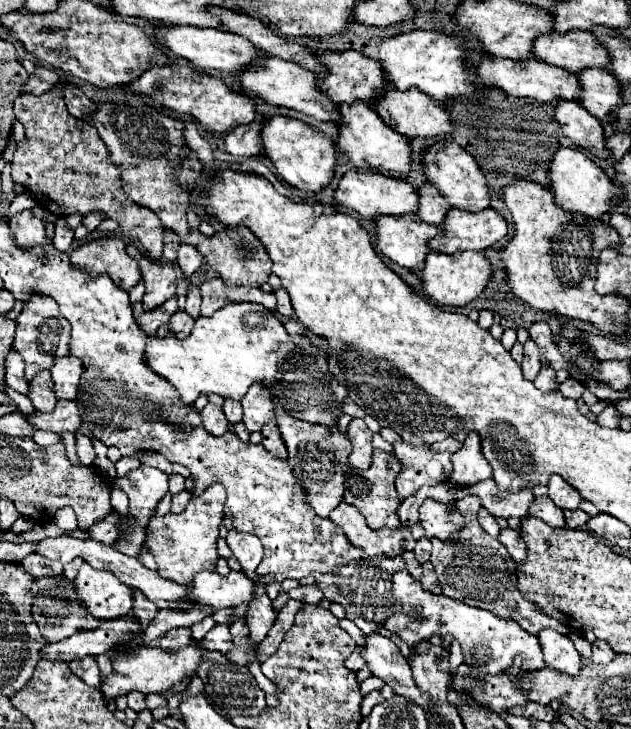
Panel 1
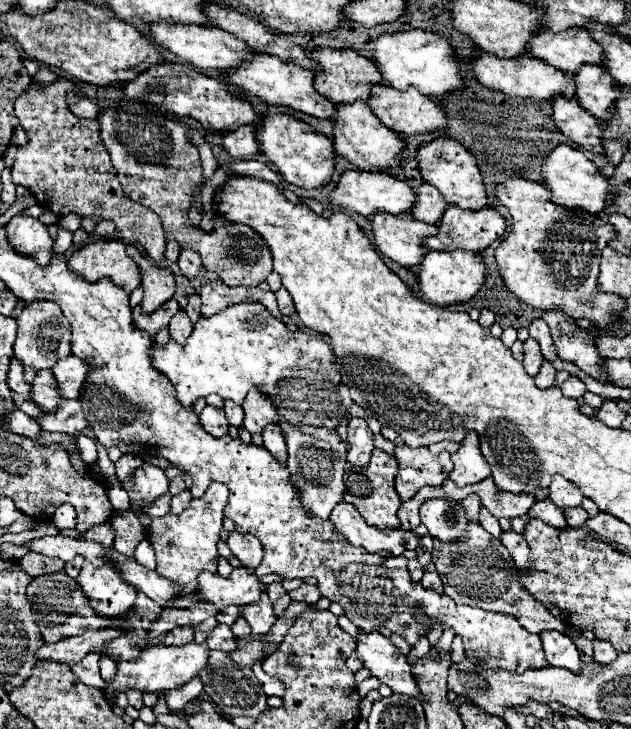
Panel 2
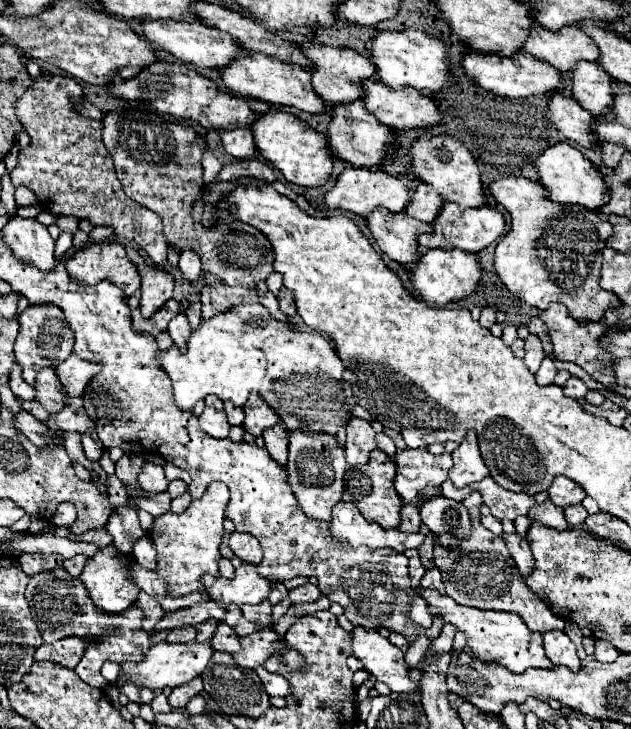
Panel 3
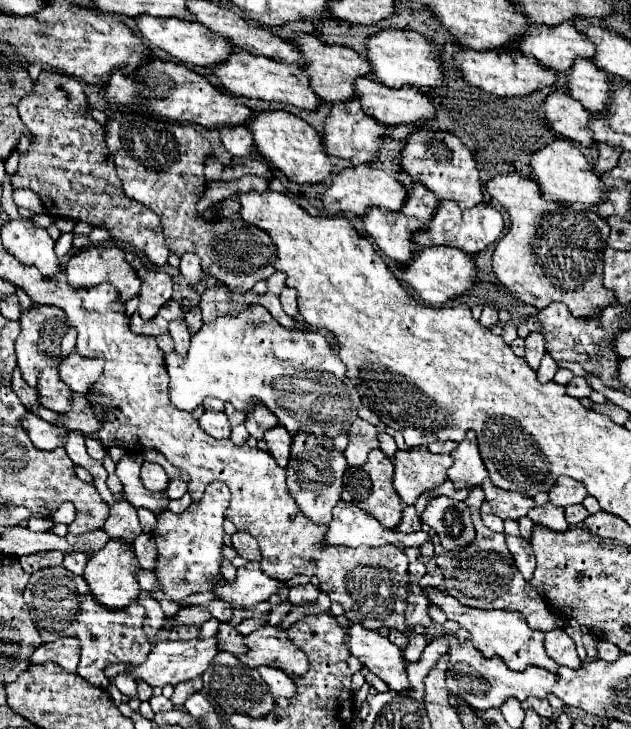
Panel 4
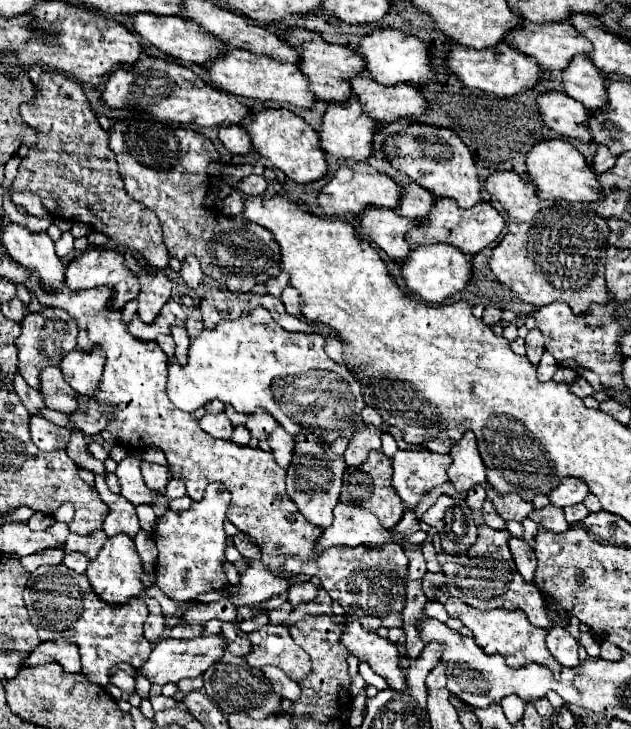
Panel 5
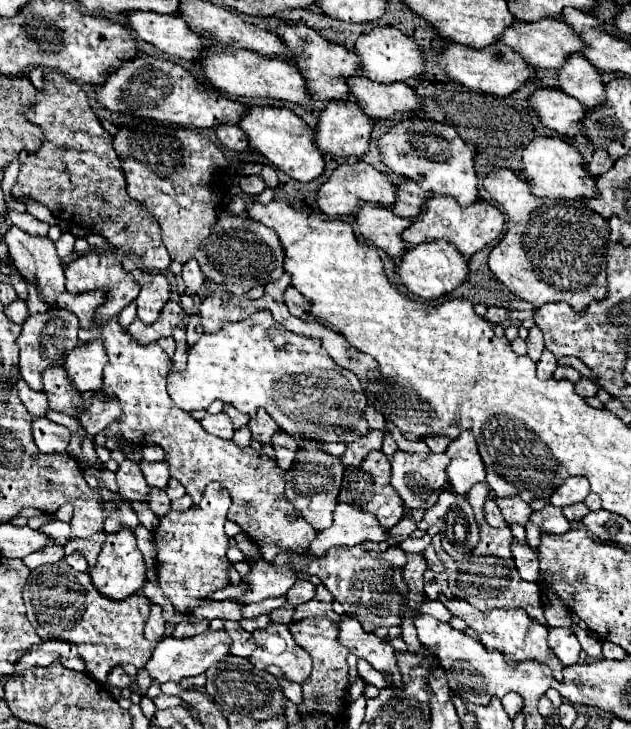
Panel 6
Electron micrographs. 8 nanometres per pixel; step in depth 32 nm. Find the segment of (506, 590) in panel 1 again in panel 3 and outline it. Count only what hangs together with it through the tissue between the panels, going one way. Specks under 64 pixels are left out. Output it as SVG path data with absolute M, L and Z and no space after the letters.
M472 492L464 502L468 508L470 520L472 520L472 534L470 534L470 548L466 548L466 542L458 548L443 548L440 545L434 547L434 564L442 574L442 582L446 588L446 594L454 598L462 606L474 606L482 610L498 610L498 612L514 612L522 618L522 622L532 632L548 632L548 630L564 630L564 622L554 616L542 600L536 600L528 588L524 588L522 576L510 558L508 548L504 546L504 540L500 536L492 536L482 524L480 524L480 494Z

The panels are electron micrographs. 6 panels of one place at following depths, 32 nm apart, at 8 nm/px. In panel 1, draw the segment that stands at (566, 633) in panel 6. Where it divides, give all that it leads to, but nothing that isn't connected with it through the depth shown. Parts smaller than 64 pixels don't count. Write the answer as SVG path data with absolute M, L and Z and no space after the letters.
M540 630L538 632L540 648L544 652L544 664L546 668L564 672L568 676L578 676L580 674L580 654L576 652L574 644L570 642L568 636L558 634L556 630Z

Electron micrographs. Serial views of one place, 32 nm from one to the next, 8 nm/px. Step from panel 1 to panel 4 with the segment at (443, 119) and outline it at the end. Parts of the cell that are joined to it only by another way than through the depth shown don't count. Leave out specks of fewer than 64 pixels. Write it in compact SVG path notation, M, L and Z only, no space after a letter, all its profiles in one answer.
M356 80L358 98L364 110L384 126L422 126L424 120L436 118L434 106L418 88L388 88L376 80Z

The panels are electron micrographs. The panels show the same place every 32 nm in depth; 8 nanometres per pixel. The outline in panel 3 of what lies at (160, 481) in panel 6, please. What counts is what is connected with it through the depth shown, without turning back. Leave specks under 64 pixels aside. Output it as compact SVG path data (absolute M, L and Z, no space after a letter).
M144 462L144 466L138 472L138 488L142 488L148 494L166 492L168 480L164 476L164 468L152 462Z

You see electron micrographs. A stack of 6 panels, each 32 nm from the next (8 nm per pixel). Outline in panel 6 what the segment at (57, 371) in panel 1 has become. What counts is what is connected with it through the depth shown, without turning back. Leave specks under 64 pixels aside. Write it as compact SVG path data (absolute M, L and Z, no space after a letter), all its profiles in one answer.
M98 340L96 344L88 344L88 348L76 346L72 352L68 352L64 360L64 370L72 386L84 394L100 390L104 364L108 364L108 356Z

